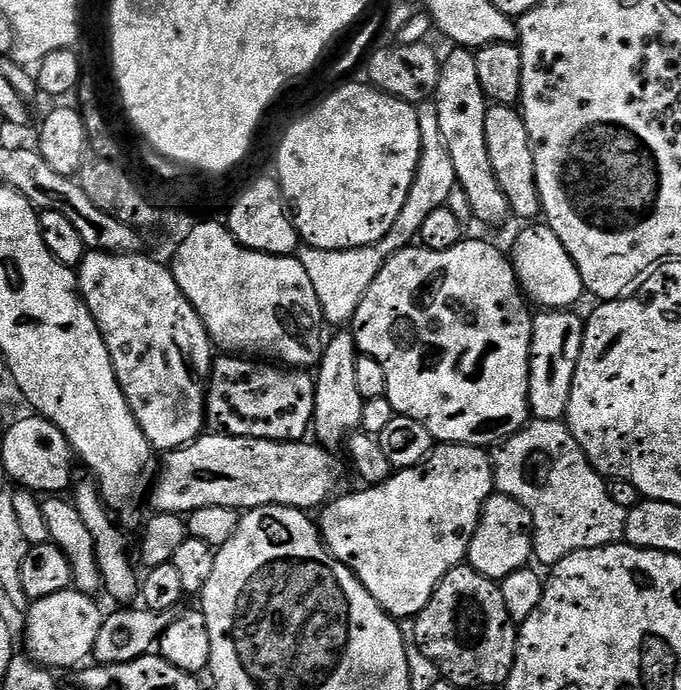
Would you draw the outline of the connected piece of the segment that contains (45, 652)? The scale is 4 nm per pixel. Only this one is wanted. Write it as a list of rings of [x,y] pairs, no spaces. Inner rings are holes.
[[[71,587],[41,600],[31,601],[23,617],[27,655],[49,670],[75,669],[83,665],[92,656],[95,639],[106,617],[92,600],[95,599],[89,593],[78,592],[75,587]]]

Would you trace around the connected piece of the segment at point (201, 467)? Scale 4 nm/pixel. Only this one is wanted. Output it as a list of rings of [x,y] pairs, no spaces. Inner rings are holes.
[[[204,434],[200,439],[167,453],[163,457],[164,469],[152,488],[152,504],[156,512],[174,512],[187,514],[194,510],[202,510],[206,506],[222,506],[247,510],[277,504],[312,510],[319,509],[329,503],[333,495],[332,487],[336,484],[336,472],[332,469],[332,460],[319,443],[297,442],[287,444],[277,440],[255,440],[241,436],[226,436],[223,434]]]

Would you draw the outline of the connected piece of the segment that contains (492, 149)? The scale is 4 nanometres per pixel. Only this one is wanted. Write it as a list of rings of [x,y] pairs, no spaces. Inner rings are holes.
[[[492,104],[486,114],[486,146],[490,154],[490,166],[498,178],[498,186],[502,194],[506,194],[509,213],[513,217],[535,221],[541,215],[538,182],[534,170],[534,154],[530,134],[526,130],[523,115],[515,107],[506,104]]]

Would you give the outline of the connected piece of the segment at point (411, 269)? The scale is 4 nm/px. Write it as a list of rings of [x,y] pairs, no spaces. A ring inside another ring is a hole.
[[[465,238],[458,246],[450,246],[450,250],[430,250],[423,246],[409,246],[396,252],[384,262],[378,278],[366,290],[362,302],[356,311],[356,317],[350,322],[350,331],[356,338],[356,347],[365,356],[372,356],[386,370],[386,390],[388,401],[394,406],[397,416],[414,418],[414,422],[422,422],[426,430],[430,430],[433,441],[440,444],[474,444],[477,446],[499,445],[501,442],[520,432],[530,420],[528,407],[528,375],[530,374],[530,358],[532,357],[532,317],[528,312],[529,305],[522,295],[519,281],[512,261],[504,256],[492,244],[484,240]]]

